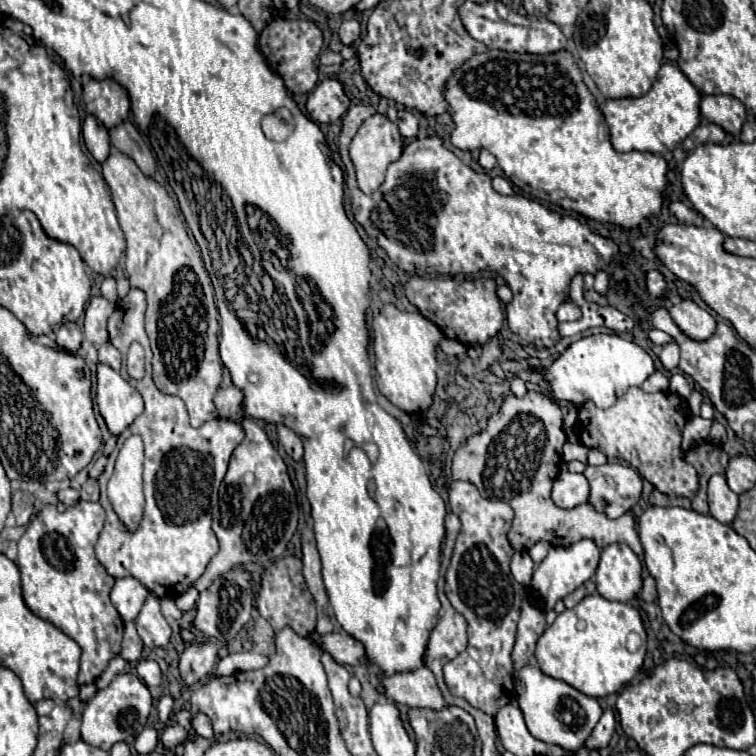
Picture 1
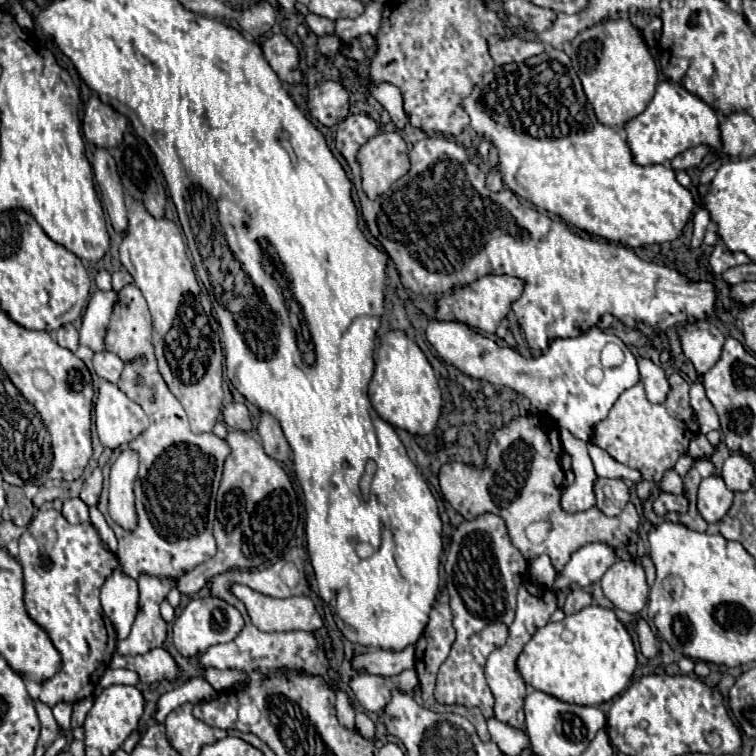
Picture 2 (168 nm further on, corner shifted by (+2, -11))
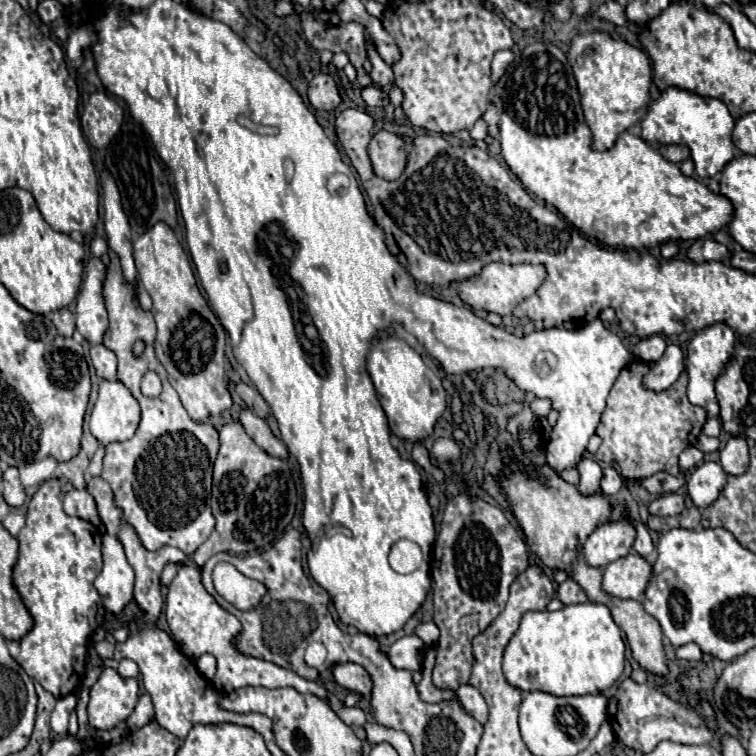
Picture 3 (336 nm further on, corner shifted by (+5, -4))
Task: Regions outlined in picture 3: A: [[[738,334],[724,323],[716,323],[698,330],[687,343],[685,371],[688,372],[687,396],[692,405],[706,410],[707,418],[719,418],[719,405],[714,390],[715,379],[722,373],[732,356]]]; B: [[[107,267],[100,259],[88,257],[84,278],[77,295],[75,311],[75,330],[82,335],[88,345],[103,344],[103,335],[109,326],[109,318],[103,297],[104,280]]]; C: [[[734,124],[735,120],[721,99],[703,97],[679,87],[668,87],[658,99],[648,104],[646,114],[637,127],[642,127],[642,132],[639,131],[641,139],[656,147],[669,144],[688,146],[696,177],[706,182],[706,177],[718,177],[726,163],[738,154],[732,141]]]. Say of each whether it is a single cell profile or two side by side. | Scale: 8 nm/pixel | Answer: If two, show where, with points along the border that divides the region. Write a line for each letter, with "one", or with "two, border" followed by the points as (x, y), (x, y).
A: one
B: one
C: one

